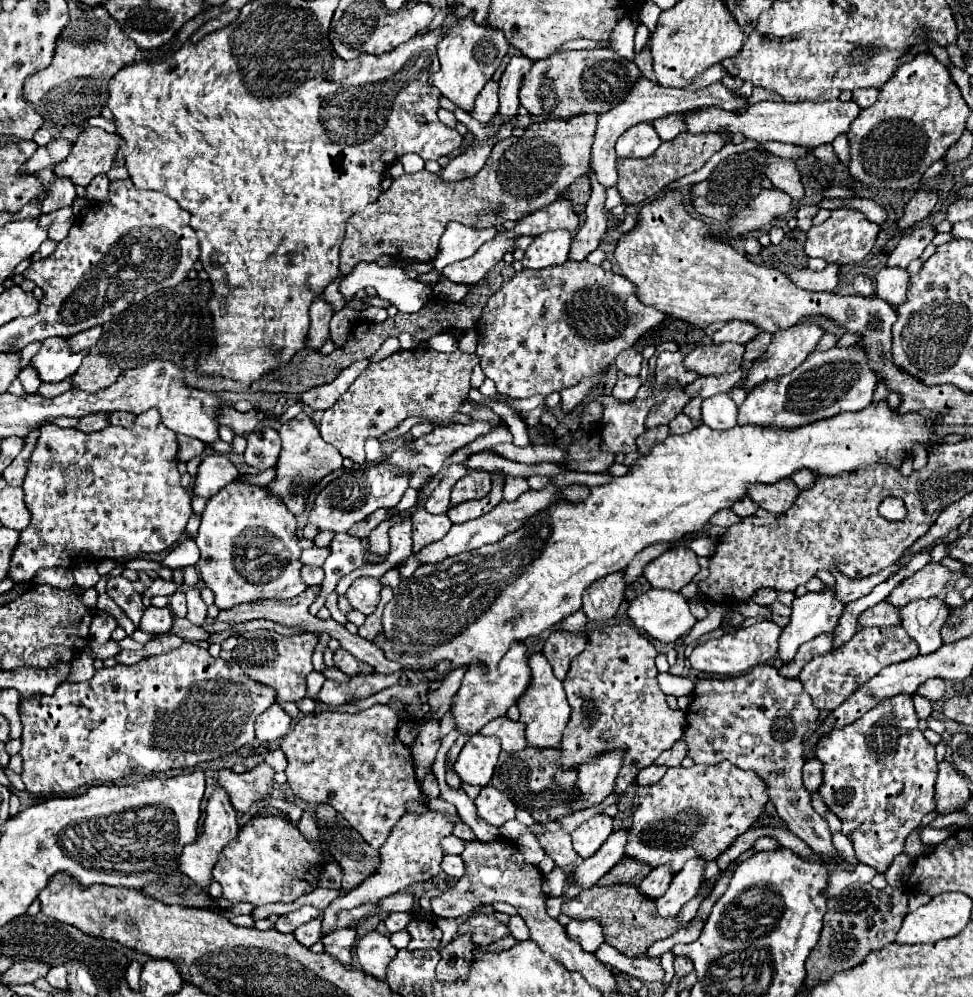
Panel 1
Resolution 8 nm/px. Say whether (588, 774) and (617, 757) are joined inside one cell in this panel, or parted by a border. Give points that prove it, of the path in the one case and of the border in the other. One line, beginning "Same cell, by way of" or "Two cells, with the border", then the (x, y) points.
Same cell, by way of (602, 767)

